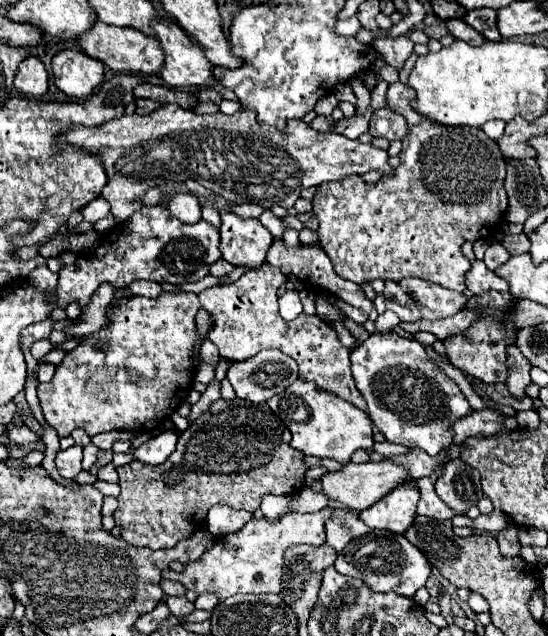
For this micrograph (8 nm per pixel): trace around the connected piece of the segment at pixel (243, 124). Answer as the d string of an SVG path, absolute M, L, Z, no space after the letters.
M163 104L155 112L147 116L121 116L117 120L105 122L99 128L73 128L65 136L59 136L61 142L69 142L83 150L93 150L101 154L105 162L105 172L109 182L105 184L101 196L111 204L111 214L117 222L127 220L133 212L141 208L139 198L153 186L165 182L185 182L195 180L207 190L221 194L225 200L233 204L253 202L263 208L283 206L293 208L303 188L317 186L329 180L341 180L353 174L365 174L369 170L383 170L383 174L391 174L393 168L387 162L387 150L375 148L373 144L361 144L359 140L349 140L341 134L321 134L309 128L303 120L289 120L285 130L277 130L275 126L261 124L255 118L255 112L249 108L241 108L233 116L215 112L215 114L195 114L191 110L183 110L177 104Z

